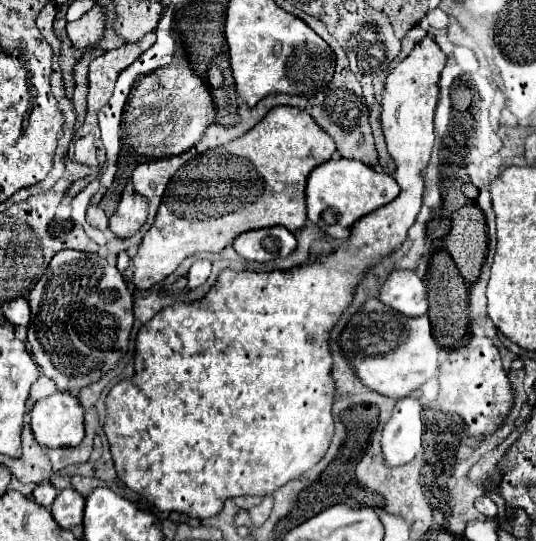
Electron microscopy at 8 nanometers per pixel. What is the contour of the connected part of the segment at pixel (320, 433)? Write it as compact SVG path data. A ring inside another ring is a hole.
M424 36L414 50L404 58L394 70L384 80L384 92L382 92L382 112L380 112L380 124L384 130L384 138L388 144L388 154L392 156L396 170L394 170L394 180L400 184L402 192L398 198L394 198L390 204L378 208L374 214L368 214L360 218L354 228L352 236L334 252L332 256L310 264L302 266L296 270L288 272L270 272L270 274L256 274L256 272L234 272L234 270L224 270L216 284L210 288L206 298L198 302L174 302L166 306L162 312L158 312L150 322L146 322L136 336L136 374L130 380L118 382L106 396L106 426L104 432L108 436L110 448L112 448L112 458L116 464L118 478L134 492L144 496L146 502L154 504L162 512L184 512L192 518L210 518L222 510L224 500L234 498L234 496L244 496L244 494L272 494L276 488L284 486L288 480L294 480L302 476L306 470L310 470L314 464L320 462L320 458L326 454L332 434L334 434L334 418L332 418L332 402L334 402L334 382L330 380L330 370L332 370L332 356L330 356L330 330L338 316L348 308L350 298L354 294L354 286L358 284L358 278L366 274L376 262L380 262L384 256L396 250L398 244L406 240L408 228L414 224L416 214L422 204L422 192L424 192L424 180L422 174L430 162L432 146L434 146L434 110L438 104L438 82L440 82L440 72L446 66L446 54L438 48L438 44L430 38Z

